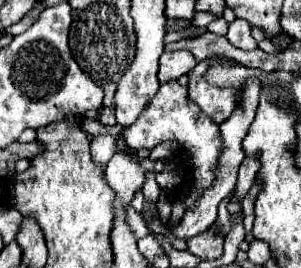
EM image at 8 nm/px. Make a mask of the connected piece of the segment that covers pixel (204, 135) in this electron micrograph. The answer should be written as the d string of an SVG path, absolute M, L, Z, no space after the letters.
M167 81L159 87L157 95L151 99L151 143L179 141L181 151L193 151L193 185L191 195L187 197L187 209L195 205L195 199L203 189L211 187L215 179L215 165L221 153L221 133L219 127L207 117L199 105L187 97L187 87L181 87L177 81Z

